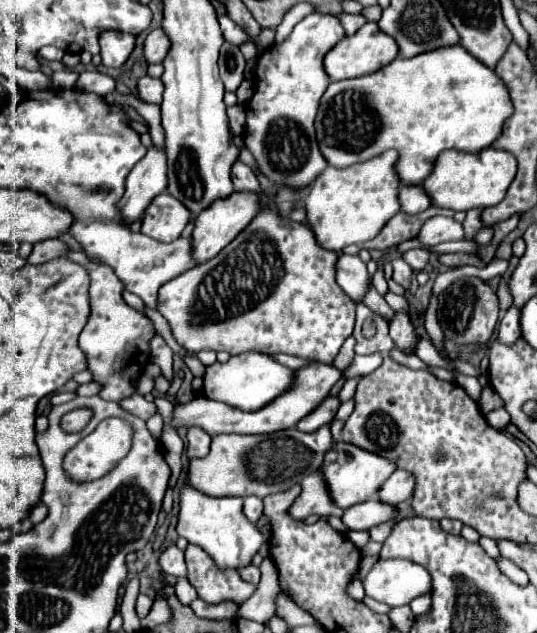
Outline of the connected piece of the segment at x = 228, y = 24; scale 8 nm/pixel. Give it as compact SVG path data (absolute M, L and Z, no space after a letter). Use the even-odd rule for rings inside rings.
M219 17L219 23L221 23L221 31L223 31L223 37L227 41L231 41L233 45L241 45L246 41L253 41L246 32L244 32L239 25L235 25L229 17Z

